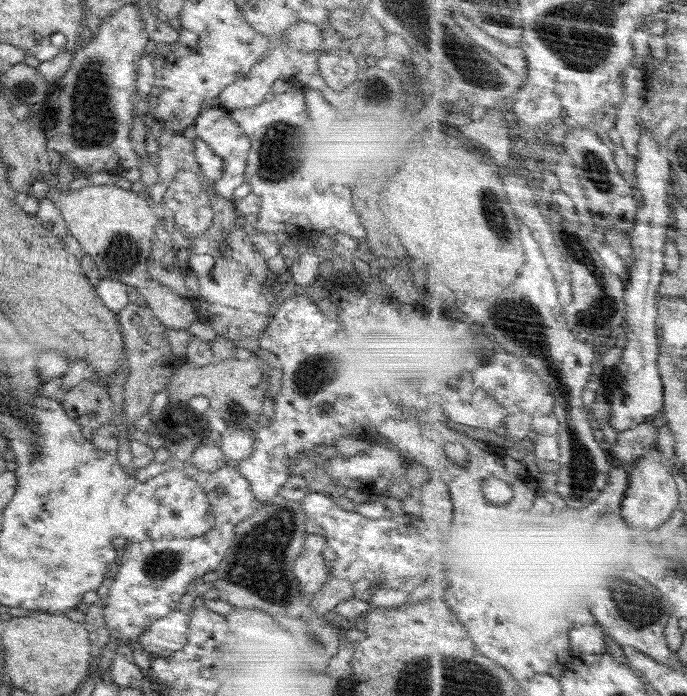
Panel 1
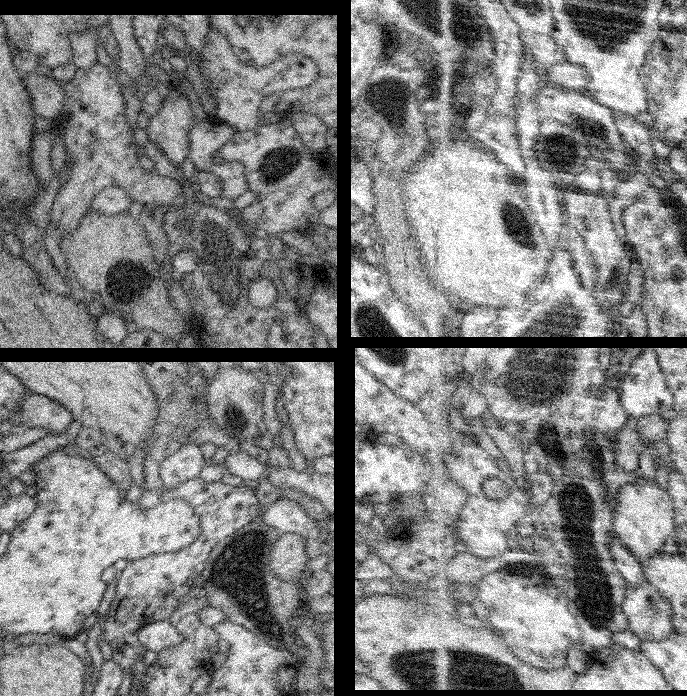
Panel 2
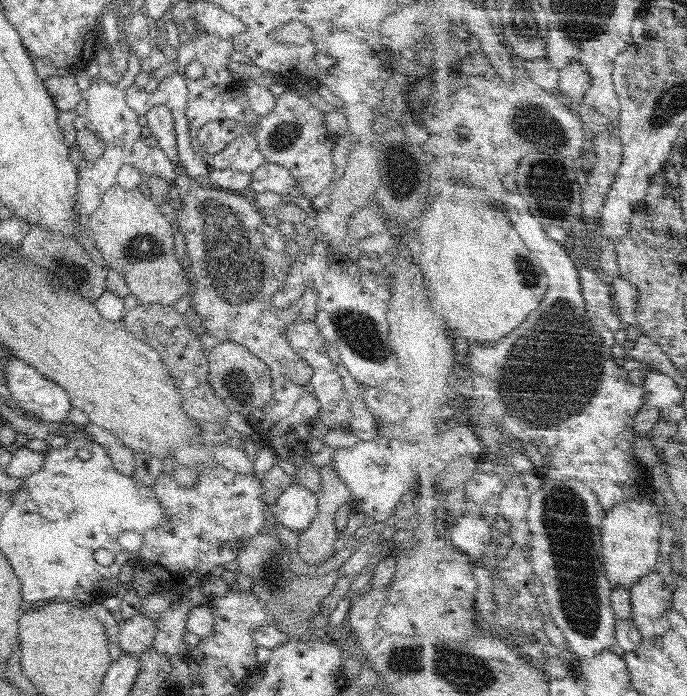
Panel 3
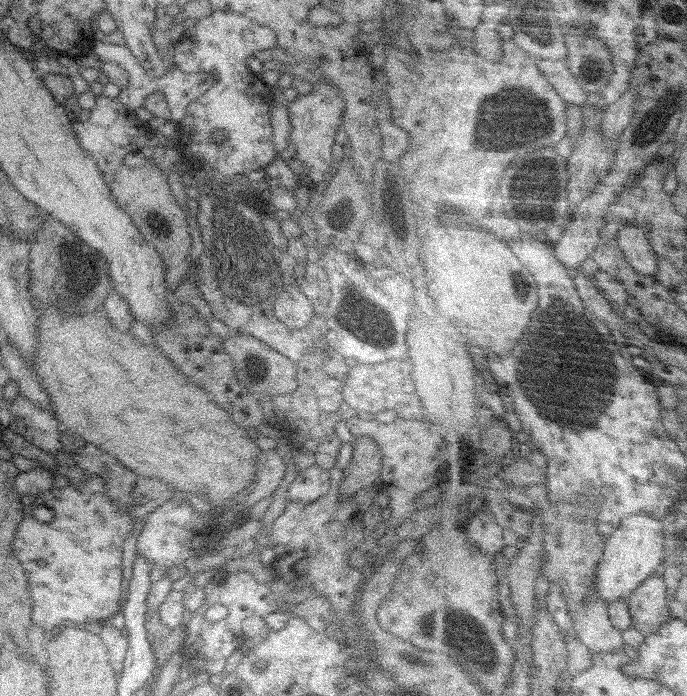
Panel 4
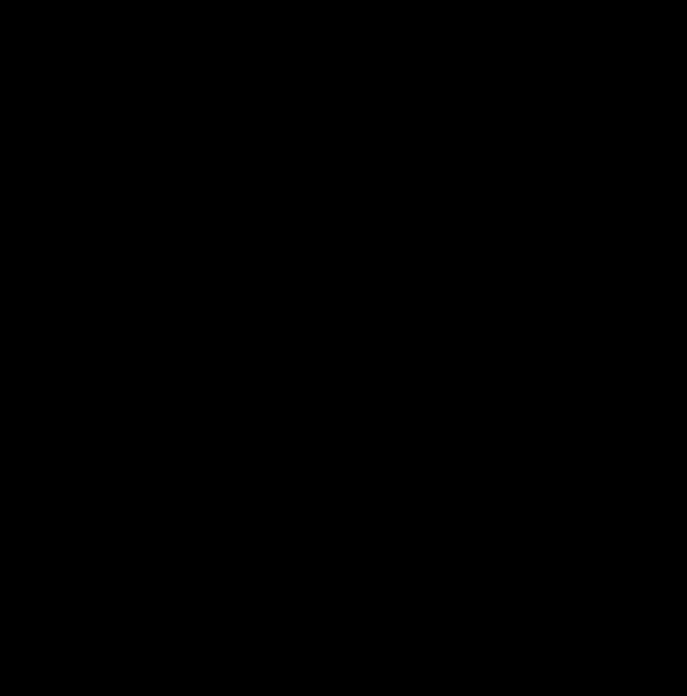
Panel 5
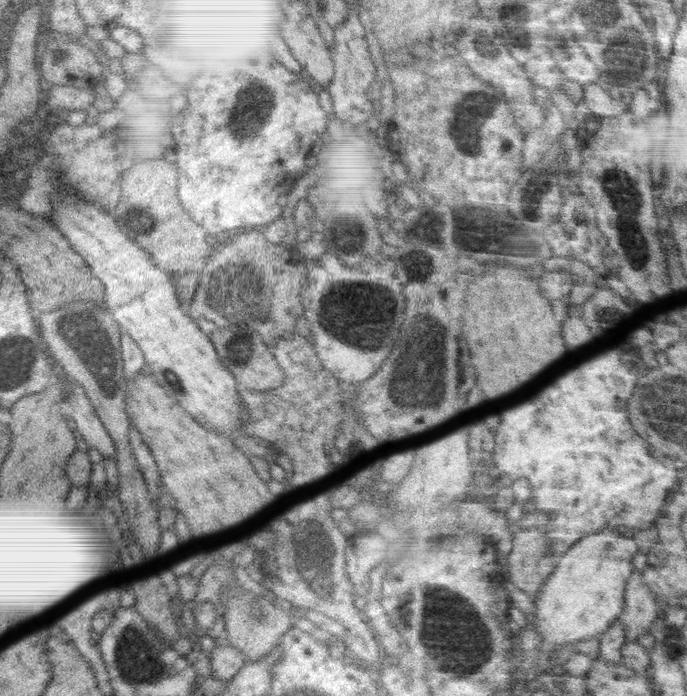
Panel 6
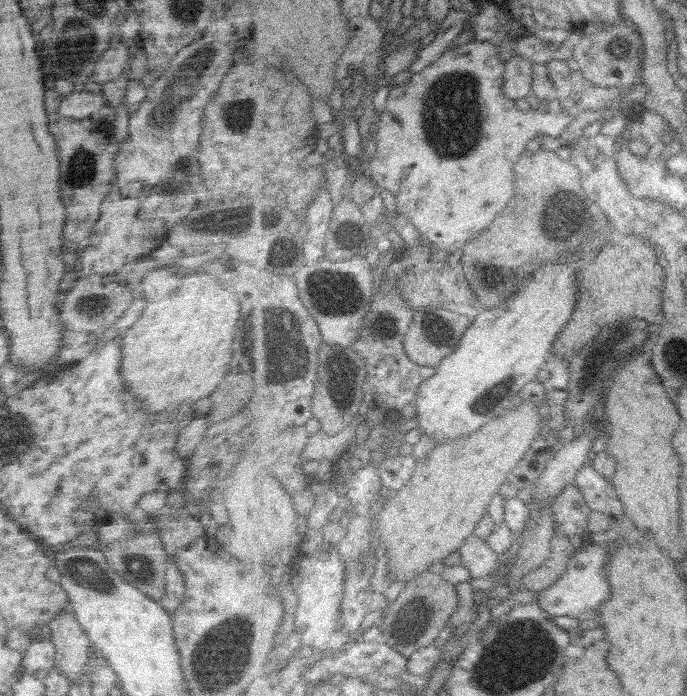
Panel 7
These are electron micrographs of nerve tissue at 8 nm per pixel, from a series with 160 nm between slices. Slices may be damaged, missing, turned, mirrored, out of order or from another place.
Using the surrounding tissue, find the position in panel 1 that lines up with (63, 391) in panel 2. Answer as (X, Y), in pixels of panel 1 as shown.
(55, 356)

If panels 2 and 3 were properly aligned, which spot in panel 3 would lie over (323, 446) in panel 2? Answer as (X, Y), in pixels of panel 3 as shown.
(335, 432)

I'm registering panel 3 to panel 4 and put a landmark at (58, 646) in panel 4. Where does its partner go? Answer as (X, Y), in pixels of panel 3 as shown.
(47, 622)

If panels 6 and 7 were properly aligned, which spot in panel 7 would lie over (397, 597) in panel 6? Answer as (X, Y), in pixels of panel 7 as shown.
(275, 623)

